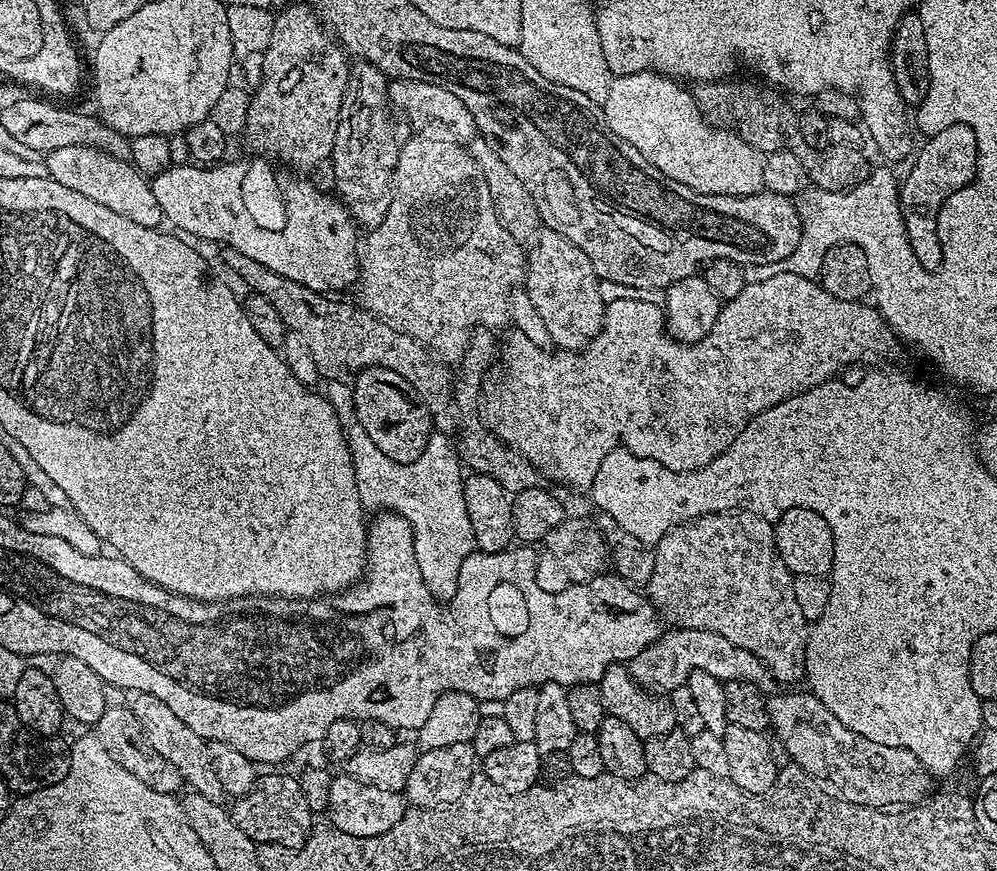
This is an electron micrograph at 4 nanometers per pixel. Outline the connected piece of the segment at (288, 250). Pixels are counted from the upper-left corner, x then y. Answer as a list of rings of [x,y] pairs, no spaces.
[[[232,159],[211,166],[197,166],[189,162],[170,167],[162,174],[151,177],[152,193],[154,198],[158,198],[158,206],[162,206],[164,220],[172,223],[171,227],[185,237],[197,236],[200,240],[213,240],[216,246],[238,250],[238,254],[246,254],[246,258],[262,262],[266,270],[282,274],[282,278],[290,278],[315,292],[340,294],[343,288],[350,287],[355,280],[357,283],[358,225],[341,200],[335,195],[327,196],[319,192],[308,180],[298,181],[289,190],[288,197],[284,197],[280,180],[272,169],[275,167],[267,159]]]

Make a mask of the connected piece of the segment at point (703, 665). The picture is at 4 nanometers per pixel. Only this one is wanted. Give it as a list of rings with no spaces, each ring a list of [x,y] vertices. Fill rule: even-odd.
[[[676,628],[665,631],[642,654],[627,661],[628,673],[653,694],[670,694],[680,684],[687,684],[692,672],[705,672],[721,678],[735,678],[767,689],[770,673],[754,654],[726,642],[722,634],[705,628]]]

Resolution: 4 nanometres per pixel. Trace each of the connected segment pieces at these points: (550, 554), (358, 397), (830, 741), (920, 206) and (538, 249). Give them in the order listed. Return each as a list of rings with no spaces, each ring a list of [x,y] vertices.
[[[565,518],[550,530],[538,548],[536,558],[536,581],[542,590],[561,592],[572,584],[585,584],[587,580],[601,575],[609,567],[610,553],[603,532],[588,520]]]
[[[367,368],[354,377],[352,393],[355,423],[360,424],[366,434],[370,434],[374,446],[378,446],[386,458],[399,464],[409,464],[419,458],[422,450],[426,450],[426,442],[434,431],[432,416],[406,378],[394,374],[394,370]]]
[[[788,690],[785,696],[767,697],[768,722],[771,731],[776,731],[775,739],[778,744],[780,739],[781,746],[788,751],[787,759],[791,763],[806,770],[806,774],[810,774],[815,780],[827,786],[841,800],[849,800],[867,808],[896,810],[901,806],[911,806],[928,799],[933,791],[934,777],[920,765],[914,754],[910,754],[910,750],[882,742],[870,742],[870,738],[862,734],[854,734],[854,730],[842,726],[842,722],[838,722],[838,718],[834,718],[834,714],[830,714],[826,706],[822,706],[820,699],[811,690],[792,691],[796,690]]]
[[[955,123],[948,126],[945,130],[929,135],[922,148],[917,149],[911,168],[908,172],[908,177],[904,178],[900,184],[900,202],[903,212],[903,225],[907,230],[909,240],[908,248],[912,255],[917,258],[922,267],[939,267],[944,264],[944,255],[942,254],[941,239],[938,238],[937,232],[937,214],[940,212],[941,206],[946,198],[951,194],[956,193],[960,189],[964,189],[966,185],[972,182],[976,176],[977,170],[977,135],[970,126],[965,123]]]
[[[544,230],[531,241],[526,252],[526,275],[522,281],[523,287],[530,294],[530,302],[534,302],[542,322],[546,322],[546,330],[550,330],[552,344],[557,349],[579,353],[588,347],[589,340],[597,336],[604,324],[606,303],[599,294],[600,277],[596,275],[594,266],[578,246],[574,246],[562,234]]]

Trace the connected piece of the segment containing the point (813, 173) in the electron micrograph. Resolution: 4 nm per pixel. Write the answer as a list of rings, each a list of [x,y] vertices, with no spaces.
[[[725,78],[722,80],[710,80],[704,83],[701,83],[699,85],[700,89],[695,89],[694,95],[696,98],[696,104],[700,108],[701,114],[704,115],[704,119],[711,122],[713,125],[727,128],[729,132],[736,132],[738,135],[740,135],[741,138],[746,141],[750,146],[754,146],[759,152],[763,153],[770,153],[770,152],[794,152],[795,157],[798,158],[799,162],[802,164],[803,167],[805,167],[809,183],[816,188],[820,188],[822,190],[826,191],[834,191],[834,192],[845,192],[848,189],[851,189],[852,187],[857,186],[859,183],[864,181],[870,175],[872,171],[872,164],[869,164],[865,154],[863,153],[864,150],[859,147],[852,147],[852,146],[838,146],[837,144],[831,144],[826,149],[819,149],[809,143],[807,139],[805,139],[804,135],[801,132],[800,128],[800,116],[798,115],[798,112],[795,112],[794,109],[791,108],[790,105],[787,104],[784,99],[786,99],[785,93],[781,91],[781,89],[767,83],[767,82],[761,82],[759,79],[756,78],[748,78],[752,80],[736,80],[737,78]]]

